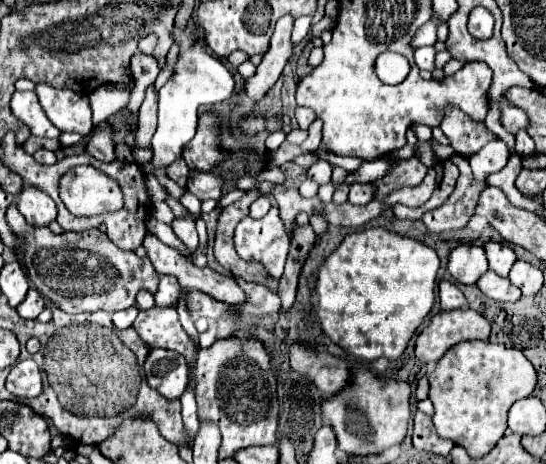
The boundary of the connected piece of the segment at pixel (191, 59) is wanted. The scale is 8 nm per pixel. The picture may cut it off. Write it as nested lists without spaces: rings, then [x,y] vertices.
[[[202,25],[194,27],[172,27],[172,37],[180,47],[178,59],[172,67],[172,75],[166,85],[160,89],[160,111],[158,111],[158,129],[152,137],[152,165],[158,171],[164,171],[174,159],[180,157],[182,147],[196,133],[196,115],[200,105],[214,105],[226,101],[234,91],[234,79],[230,71],[206,49],[206,31]]]

